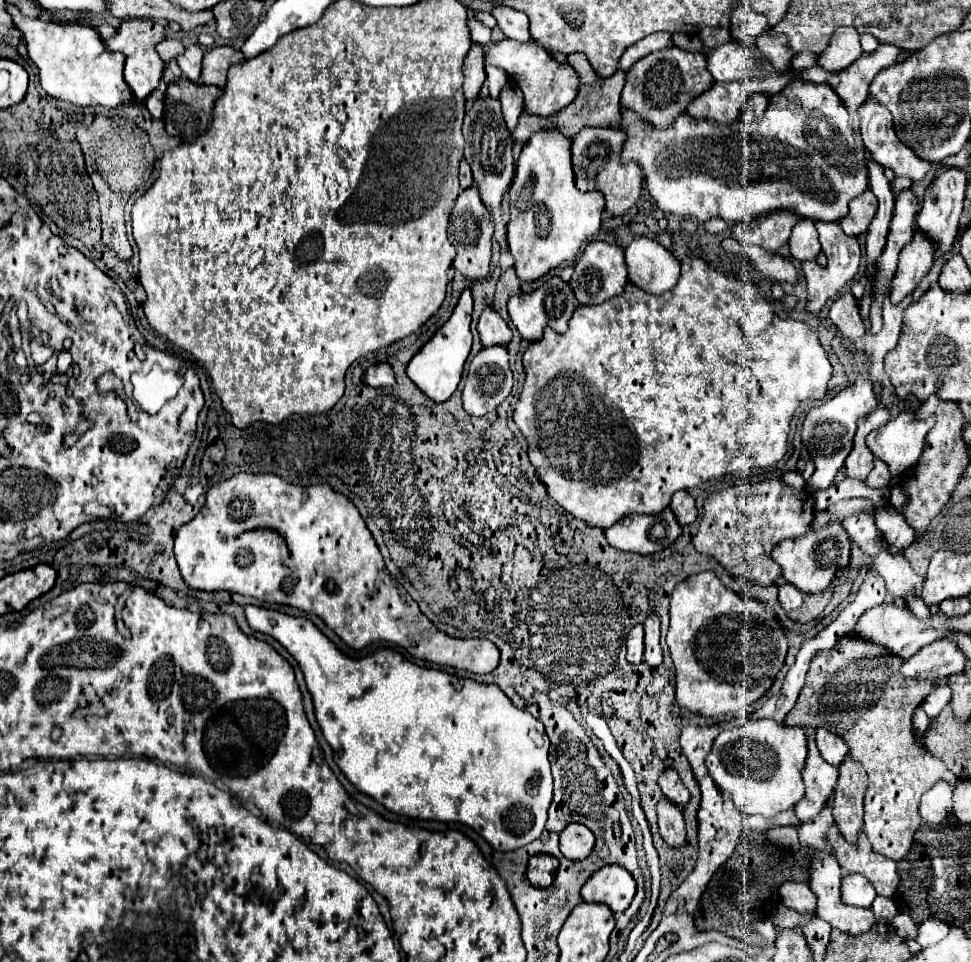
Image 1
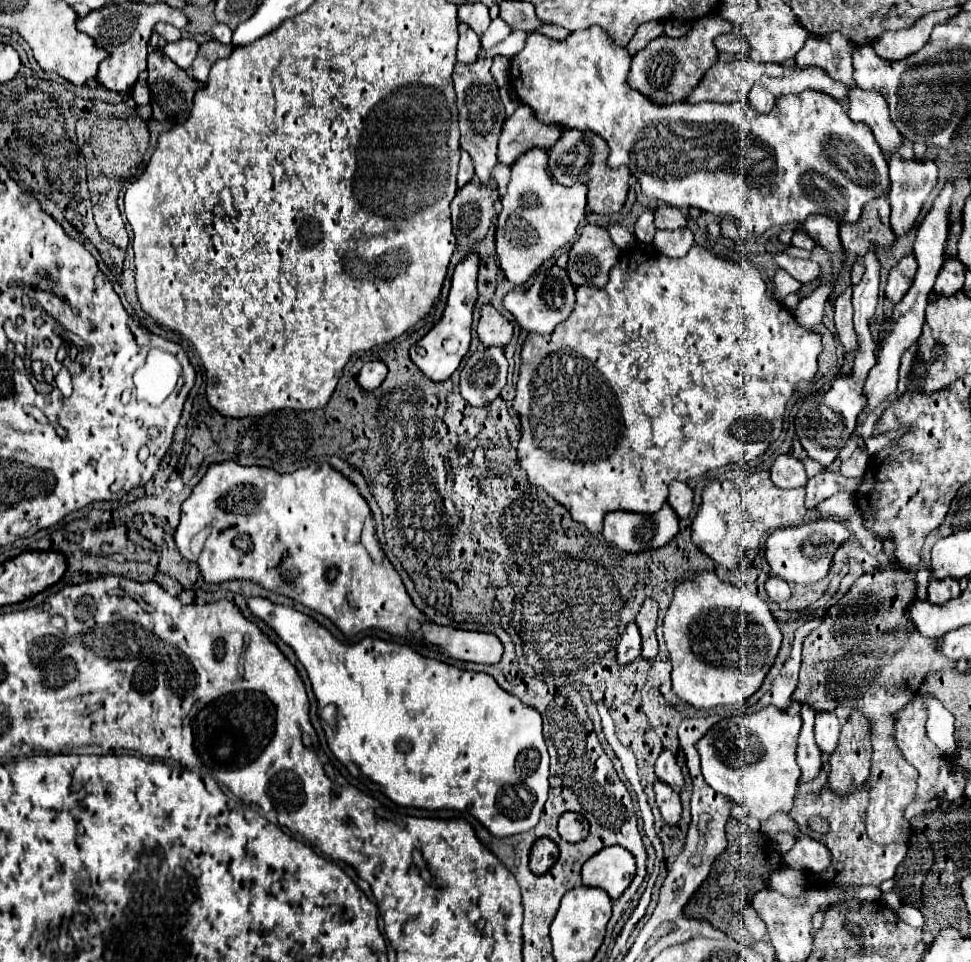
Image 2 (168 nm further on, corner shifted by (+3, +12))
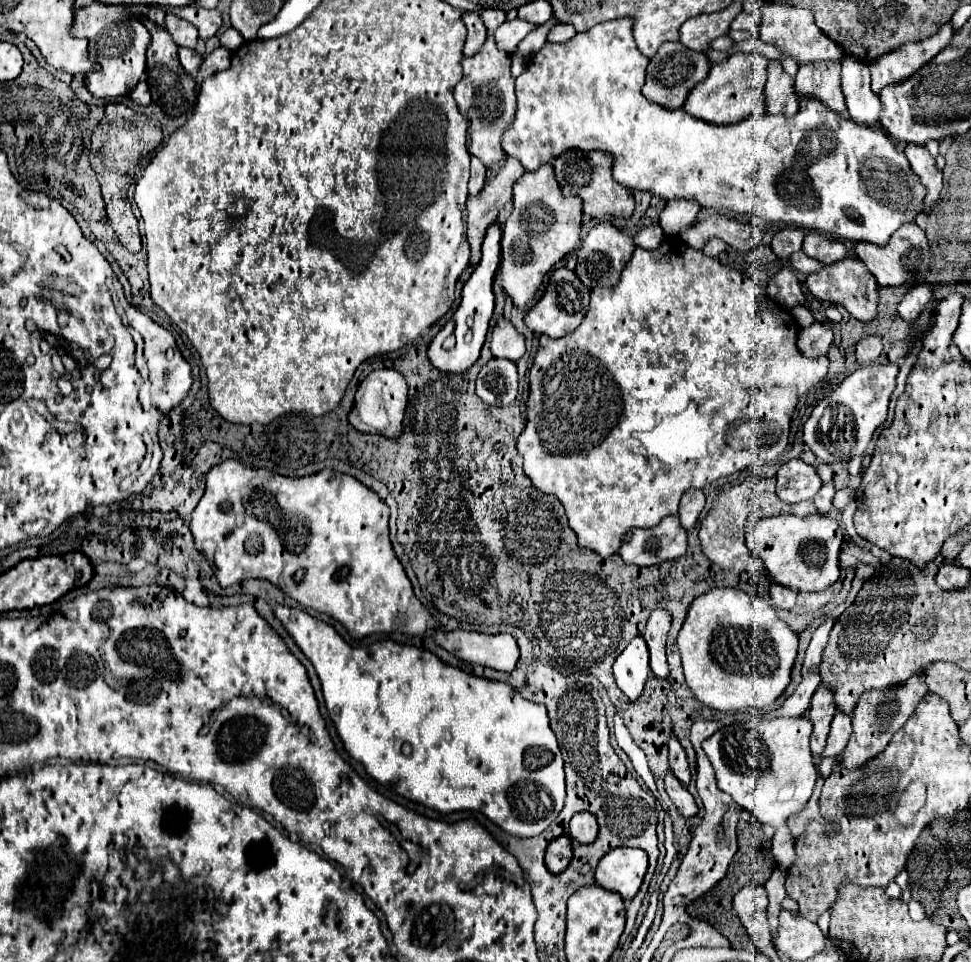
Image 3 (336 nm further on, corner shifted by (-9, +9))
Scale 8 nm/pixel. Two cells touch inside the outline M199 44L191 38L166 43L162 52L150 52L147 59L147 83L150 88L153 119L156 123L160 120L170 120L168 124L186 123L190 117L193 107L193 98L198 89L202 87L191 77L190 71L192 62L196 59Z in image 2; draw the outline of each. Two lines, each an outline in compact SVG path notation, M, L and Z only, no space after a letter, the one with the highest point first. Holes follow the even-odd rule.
M181 38L180 40L166 43L163 53L167 58L172 59L179 68L187 72L191 71L192 62L196 59L199 44L191 38Z
M150 52L147 59L147 83L150 88L153 119L156 123L160 120L170 120L168 124L186 123L186 119L190 117L193 107L193 98L198 89L202 87L191 77L190 72L182 70L178 65L167 58L163 52Z

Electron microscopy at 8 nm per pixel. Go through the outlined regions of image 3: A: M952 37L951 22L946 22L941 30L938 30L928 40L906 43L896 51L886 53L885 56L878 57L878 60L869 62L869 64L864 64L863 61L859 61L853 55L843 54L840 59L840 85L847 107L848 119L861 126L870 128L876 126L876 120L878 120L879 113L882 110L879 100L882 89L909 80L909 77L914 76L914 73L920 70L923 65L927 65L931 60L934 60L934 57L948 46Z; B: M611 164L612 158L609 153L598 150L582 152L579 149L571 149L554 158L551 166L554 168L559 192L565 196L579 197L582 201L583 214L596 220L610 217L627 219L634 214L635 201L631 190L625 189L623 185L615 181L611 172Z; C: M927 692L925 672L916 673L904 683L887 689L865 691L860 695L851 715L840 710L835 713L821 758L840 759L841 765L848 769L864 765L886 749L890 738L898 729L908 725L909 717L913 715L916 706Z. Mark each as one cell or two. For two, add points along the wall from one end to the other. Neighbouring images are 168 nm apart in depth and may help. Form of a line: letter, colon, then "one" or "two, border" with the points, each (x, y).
A: two, border (869, 64), (869, 87), (878, 94)
B: one
C: two, border (851, 715), (851, 732), (840, 758)

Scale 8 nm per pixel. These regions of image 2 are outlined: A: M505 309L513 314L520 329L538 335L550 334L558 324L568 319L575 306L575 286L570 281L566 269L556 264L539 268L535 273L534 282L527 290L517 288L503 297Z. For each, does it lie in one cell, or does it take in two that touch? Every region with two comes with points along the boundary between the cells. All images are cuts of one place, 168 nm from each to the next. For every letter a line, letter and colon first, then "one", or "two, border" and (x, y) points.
A: one

